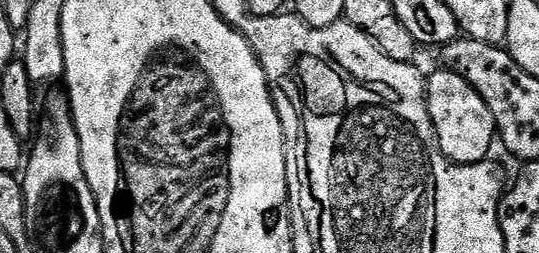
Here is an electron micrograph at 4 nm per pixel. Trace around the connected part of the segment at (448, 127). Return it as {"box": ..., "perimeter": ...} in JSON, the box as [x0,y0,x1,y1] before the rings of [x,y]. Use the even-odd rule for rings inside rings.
{"box":[427,68,497,166],"perimeter":[[[437,68],[427,78],[427,105],[433,127],[437,133],[437,146],[452,162],[466,166],[484,162],[490,157],[489,149],[497,138],[497,125],[491,116],[491,108],[483,104],[479,92],[453,70]]]}

